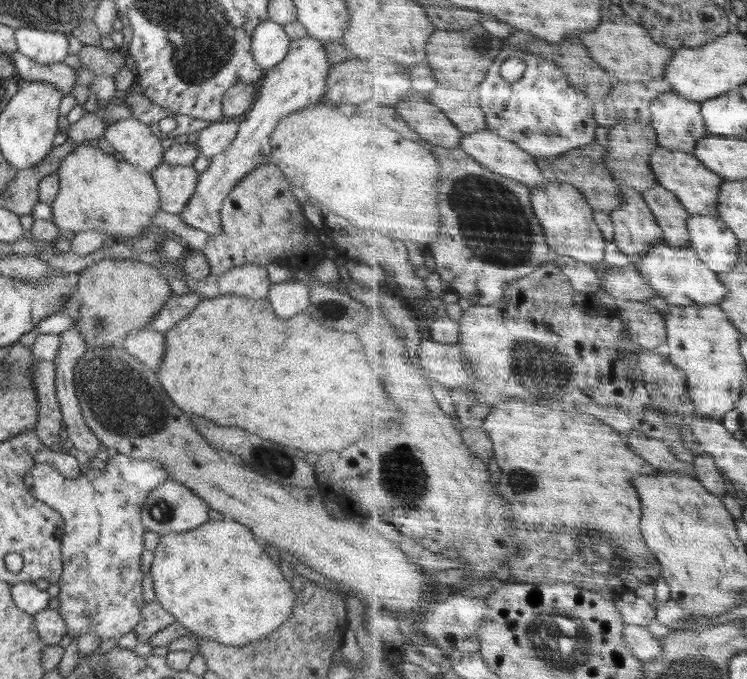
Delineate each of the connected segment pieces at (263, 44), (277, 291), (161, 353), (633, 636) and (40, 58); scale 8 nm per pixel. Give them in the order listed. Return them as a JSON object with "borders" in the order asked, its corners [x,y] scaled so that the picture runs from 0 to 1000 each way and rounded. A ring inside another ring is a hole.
{"borders":[[[[364,29],[356,31],[340,44],[336,59],[340,90],[352,102],[360,102],[378,91],[390,62],[378,37]]],[[[379,414],[363,421],[357,442],[372,467],[391,468],[399,461],[408,459],[415,449],[415,424],[404,414]]],[[[198,483],[179,486],[169,492],[163,511],[199,545],[214,546],[222,521],[222,493]]],[[[838,919],[835,935],[838,935],[838,944],[846,953],[849,965],[854,965],[859,972],[876,975],[876,972],[886,969],[886,960],[889,960],[886,941],[876,937],[867,922]]],[[[28,40],[20,44],[23,74],[51,94],[84,91],[91,80],[91,54],[74,46],[47,44]]]]}

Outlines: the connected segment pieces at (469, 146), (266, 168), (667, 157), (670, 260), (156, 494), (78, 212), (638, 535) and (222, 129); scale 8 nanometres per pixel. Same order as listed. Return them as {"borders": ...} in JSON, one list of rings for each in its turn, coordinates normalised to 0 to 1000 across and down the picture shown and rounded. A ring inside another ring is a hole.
{"borders":[[[[659,190],[624,197],[617,216],[656,250],[705,271],[734,268],[719,231]]],[[[351,242],[343,244],[337,253],[332,253],[311,280],[295,308],[295,324],[299,334],[297,346],[281,346],[276,367],[270,371],[277,381],[281,404],[284,406],[297,406],[303,401],[317,393],[335,389],[356,393],[361,387],[371,387],[387,398],[418,398],[434,380],[431,359],[423,348],[423,339],[415,333],[415,327],[404,309],[406,297],[391,284],[387,268],[367,242]]],[[[889,215],[873,224],[873,246],[884,272],[902,281],[918,308],[929,317],[948,315],[964,320],[964,283],[972,267],[961,252],[950,249],[940,234],[909,219],[898,221]]],[[[892,353],[876,362],[871,374],[851,392],[896,448],[910,451],[959,448],[961,451],[976,439],[979,433],[976,421],[964,411],[964,405],[957,398],[941,386],[928,362],[905,365]]],[[[233,707],[217,710],[198,728],[195,735],[189,750],[190,772],[194,781],[209,784],[213,791],[228,784],[249,784],[280,767],[277,741],[252,717]]],[[[104,211],[78,247],[80,283],[70,296],[70,324],[80,340],[102,345],[120,339],[173,356],[198,345],[203,318],[214,312],[214,281],[201,255],[171,237],[158,237],[131,215]]],[[[696,586],[661,596],[661,607],[651,616],[648,627],[663,651],[663,672],[672,692],[669,704],[675,707],[675,728],[680,728],[683,739],[688,742],[688,794],[699,797],[699,804],[712,810],[696,810],[696,816],[680,831],[680,854],[696,859],[752,856],[807,873],[810,881],[827,887],[838,872],[851,872],[862,860],[877,862],[881,851],[886,851],[889,835],[859,786],[859,733],[854,719],[846,713],[859,701],[878,701],[884,692],[843,657],[837,638],[798,611],[718,598]],[[701,825],[710,828],[704,831],[707,837],[699,837],[696,828]]],[[[300,175],[281,181],[266,193],[266,200],[260,211],[268,219],[268,230],[284,233],[295,227],[316,203],[319,180]]]]}

